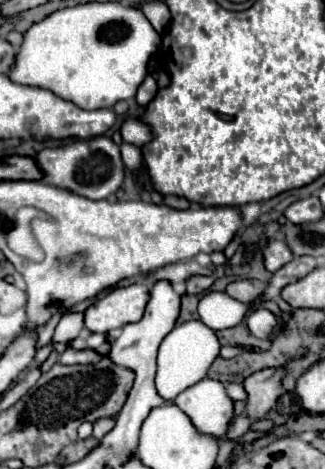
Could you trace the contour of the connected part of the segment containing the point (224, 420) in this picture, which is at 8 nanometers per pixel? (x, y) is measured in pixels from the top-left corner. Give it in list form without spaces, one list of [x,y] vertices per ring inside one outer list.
[[[204,378],[184,390],[174,402],[190,416],[200,432],[226,438],[234,406],[220,382]]]

